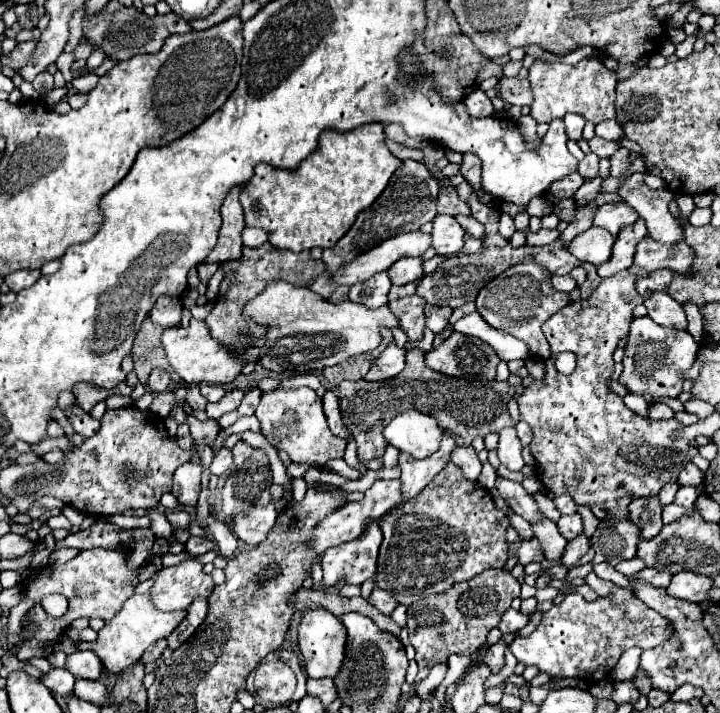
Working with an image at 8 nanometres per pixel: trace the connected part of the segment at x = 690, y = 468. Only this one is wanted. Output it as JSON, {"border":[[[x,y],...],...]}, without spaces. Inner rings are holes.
{"border":[[[687,464],[685,468],[683,468],[683,472],[679,474],[679,482],[683,484],[683,486],[699,486],[701,482],[703,482],[703,472],[695,466],[695,464]]]}

